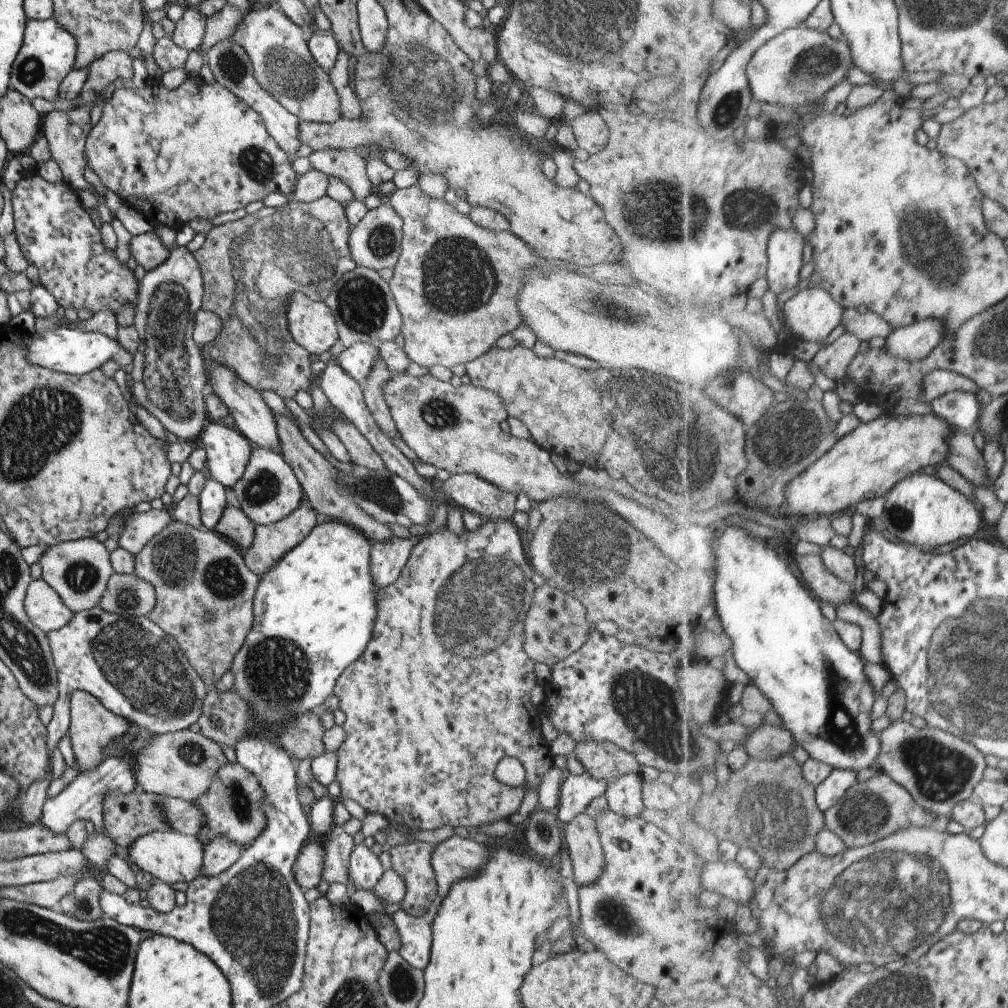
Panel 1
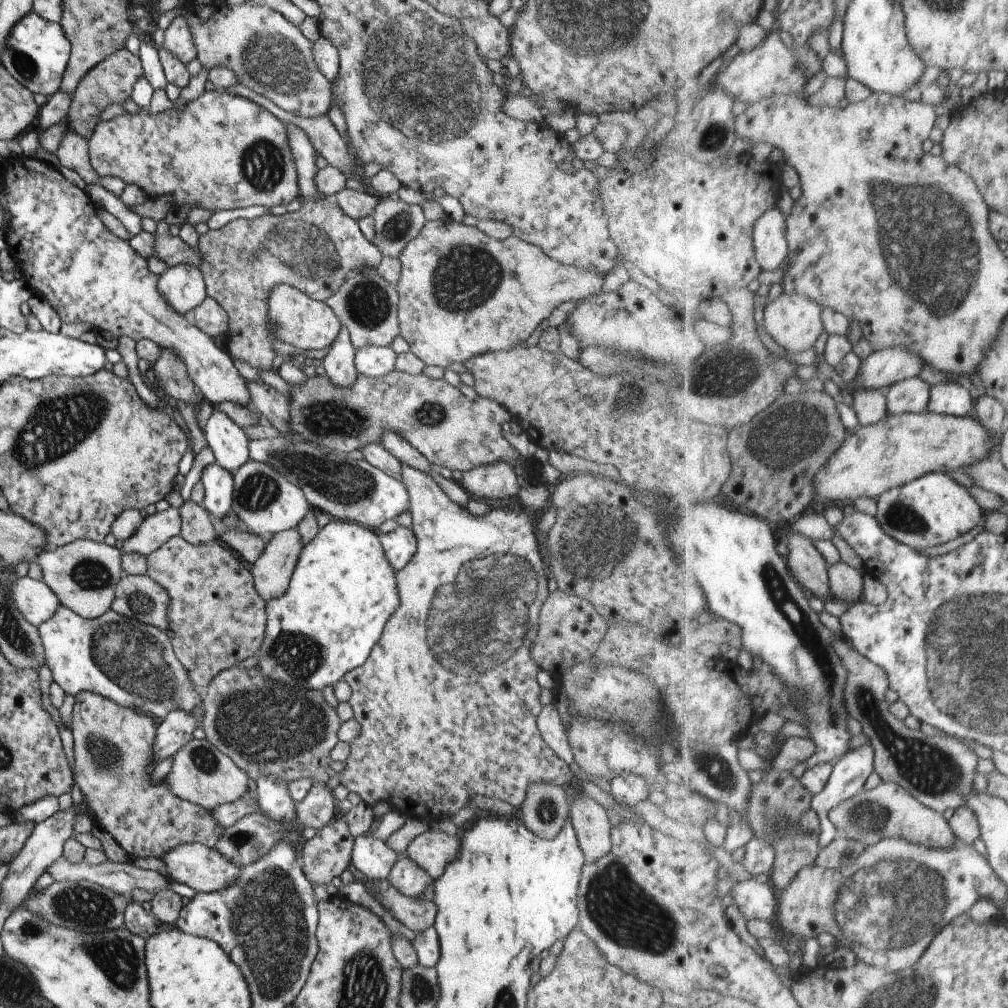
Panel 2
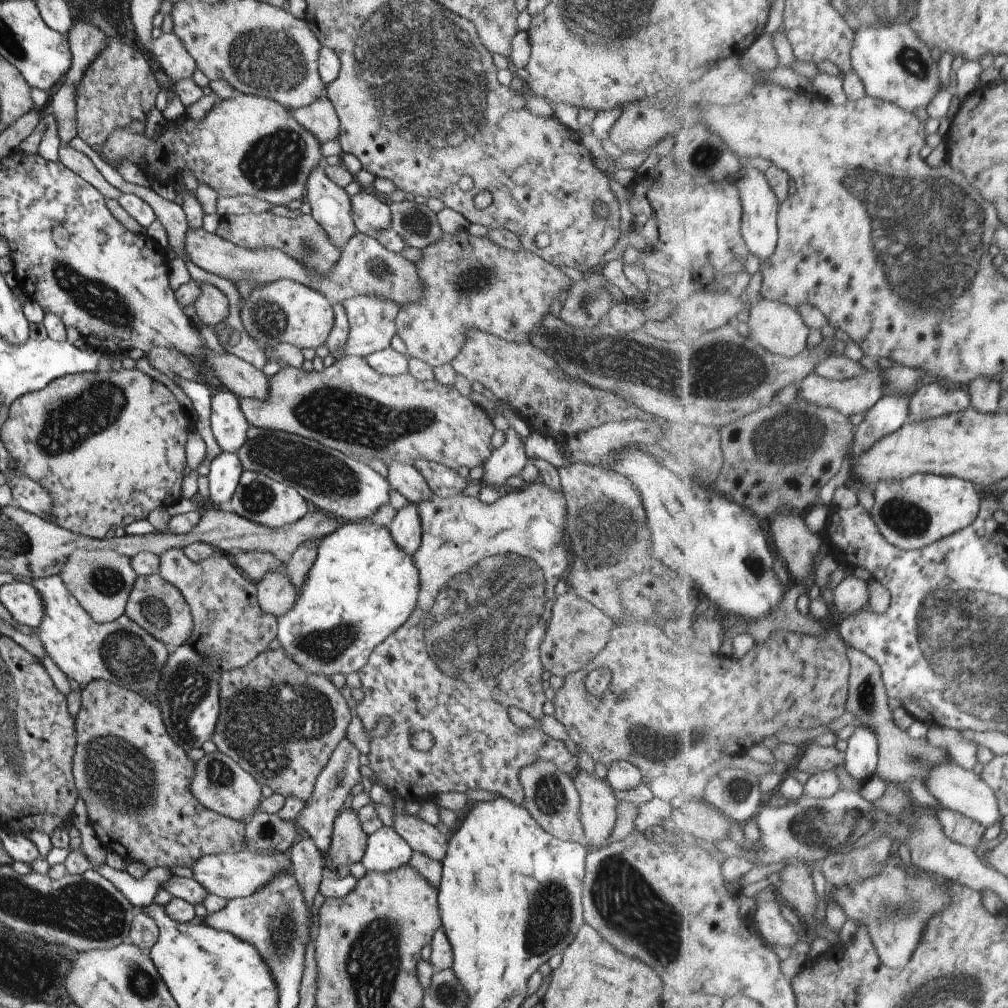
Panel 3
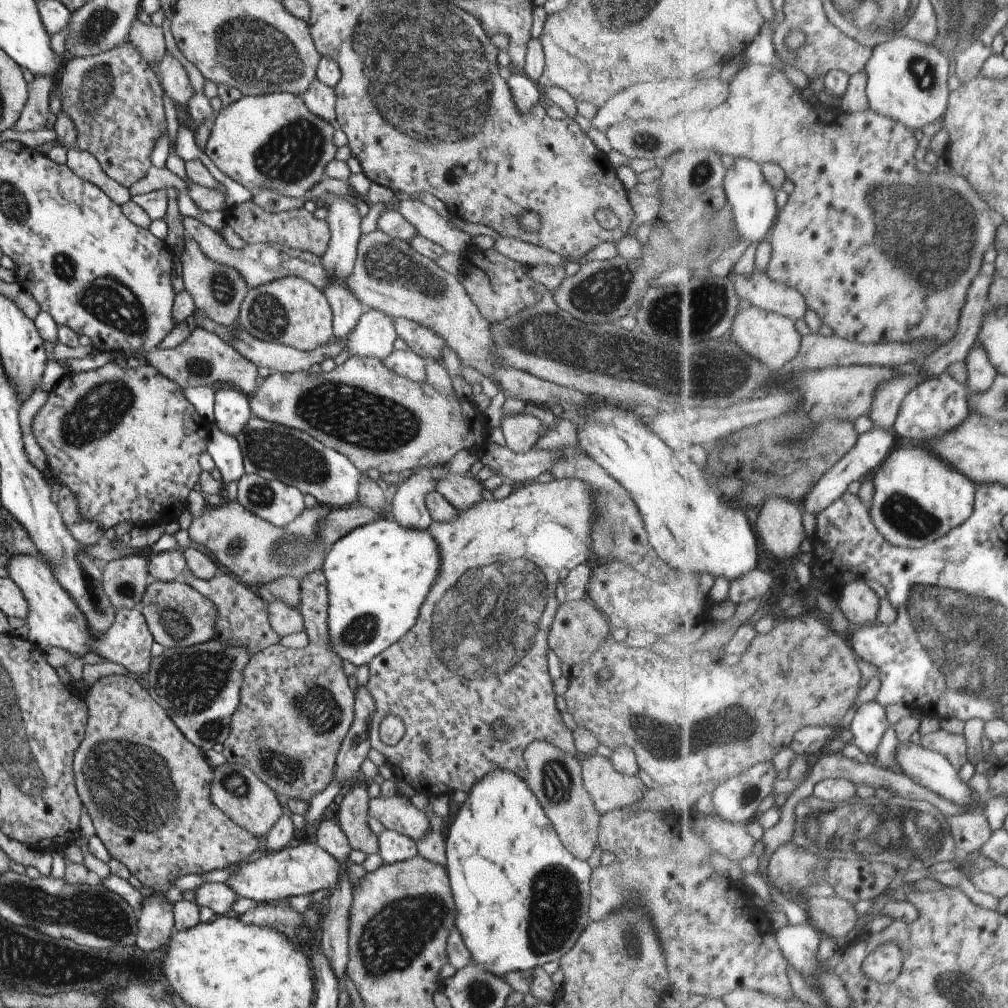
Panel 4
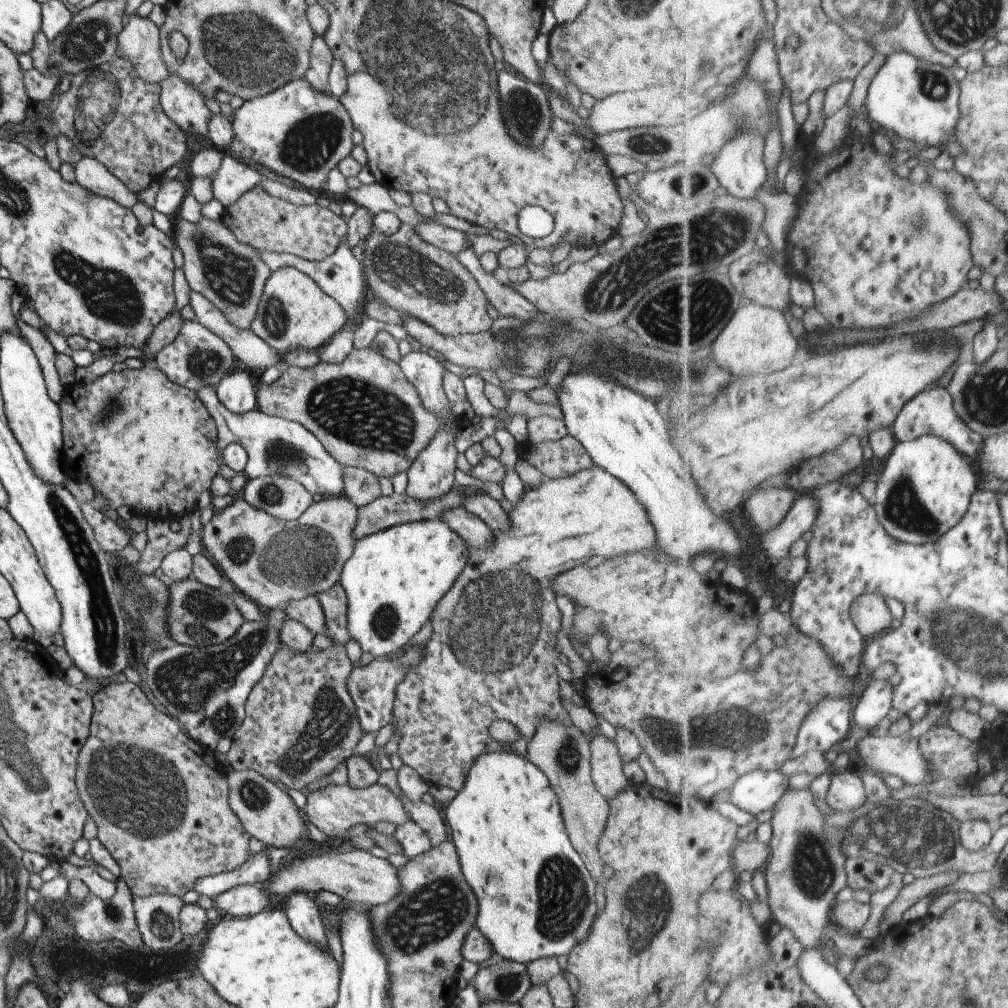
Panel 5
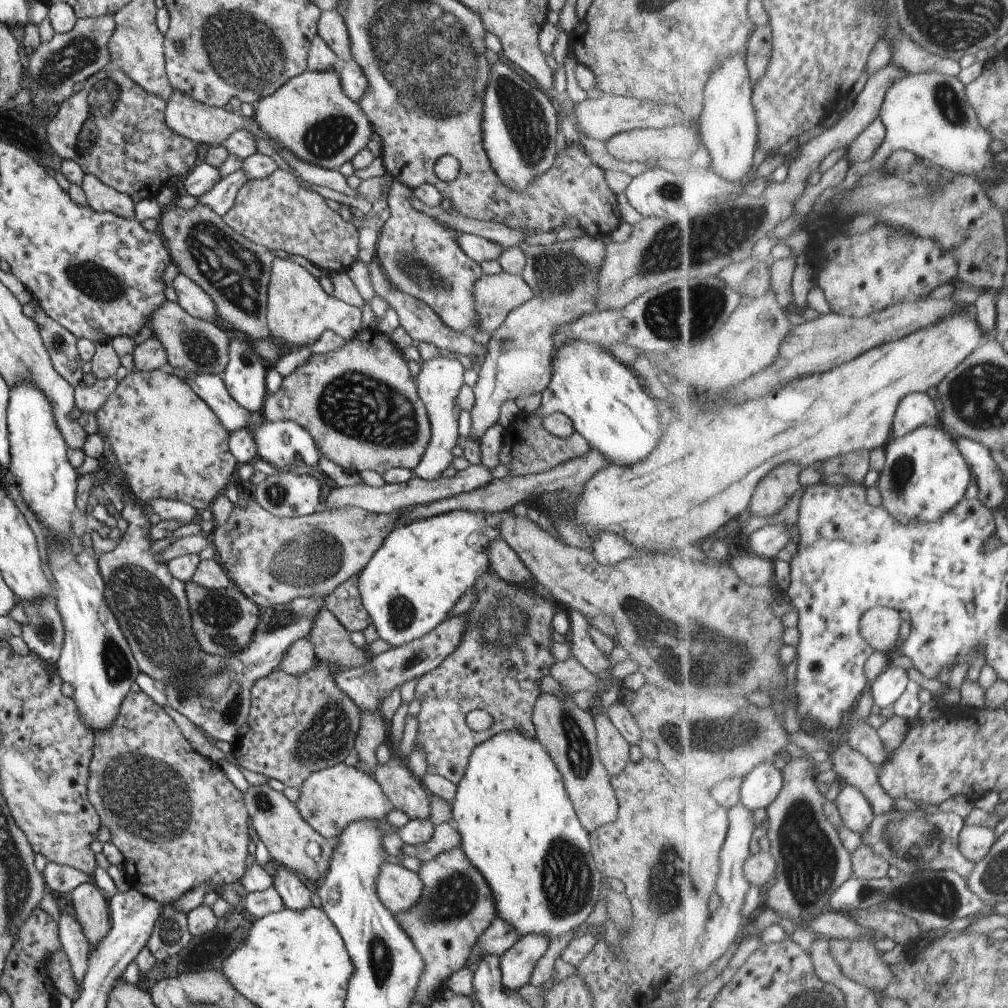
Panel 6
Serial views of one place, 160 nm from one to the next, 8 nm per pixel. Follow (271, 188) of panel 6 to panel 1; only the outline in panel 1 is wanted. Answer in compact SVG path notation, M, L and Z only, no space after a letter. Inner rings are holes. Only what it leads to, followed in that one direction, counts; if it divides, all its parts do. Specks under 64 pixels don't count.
M326 195L309 200L309 203L290 199L281 207L265 207L246 214L240 220L212 226L203 244L192 253L203 286L200 309L213 312L221 322L220 332L215 339L200 348L202 360L211 360L229 368L243 384L251 386L258 393L265 392L264 387L267 387L269 392L275 391L285 400L294 398L301 390L307 392L309 384L313 382L311 378L316 377L310 370L309 354L291 338L284 302L293 292L301 292L309 300L324 302L335 280L356 268L347 250L349 230L343 205Z

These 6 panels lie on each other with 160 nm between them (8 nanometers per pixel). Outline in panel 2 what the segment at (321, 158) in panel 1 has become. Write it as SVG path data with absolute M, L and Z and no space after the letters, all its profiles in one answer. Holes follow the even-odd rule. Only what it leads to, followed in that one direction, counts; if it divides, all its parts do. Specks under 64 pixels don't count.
M233 83L231 86L228 86L223 90L224 93L226 92L229 95L239 95L255 102L257 105L263 107L263 109L273 114L273 116L278 118L282 123L296 126L299 130L302 130L305 133L305 136L311 143L314 151L317 152L317 154L320 154L319 156L323 157L328 162L330 167L339 169L342 172L342 175L346 176L346 180L356 176L356 169L354 164L357 164L358 160L355 158L355 156L351 156L347 153L345 142L341 139L339 132L335 129L335 126L333 126L333 124L329 121L326 113L312 117L292 115L290 112L284 111L282 108L275 106L271 100L267 100L267 98L263 98L263 96L255 94L253 90L249 90L249 88L245 88L245 86L241 86L239 83Z

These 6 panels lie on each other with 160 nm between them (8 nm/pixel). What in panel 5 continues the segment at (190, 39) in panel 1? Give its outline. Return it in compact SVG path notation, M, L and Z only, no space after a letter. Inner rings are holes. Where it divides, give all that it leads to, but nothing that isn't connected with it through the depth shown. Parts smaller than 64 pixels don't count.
M168 74L159 85L160 93L158 99L165 116L167 116L167 118L184 133L191 132L191 134L206 136L206 133L208 132L208 122L210 121L212 113L203 103L202 96L177 75Z

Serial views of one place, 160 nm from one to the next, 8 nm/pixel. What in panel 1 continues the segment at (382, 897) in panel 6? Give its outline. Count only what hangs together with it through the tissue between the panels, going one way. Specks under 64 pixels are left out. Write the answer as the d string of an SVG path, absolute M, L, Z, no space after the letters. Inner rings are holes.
M173 830L155 831L137 837L137 840L127 850L123 851L138 866L139 874L148 872L151 876L170 885L174 882L188 883L201 876L202 845L196 835L186 835Z

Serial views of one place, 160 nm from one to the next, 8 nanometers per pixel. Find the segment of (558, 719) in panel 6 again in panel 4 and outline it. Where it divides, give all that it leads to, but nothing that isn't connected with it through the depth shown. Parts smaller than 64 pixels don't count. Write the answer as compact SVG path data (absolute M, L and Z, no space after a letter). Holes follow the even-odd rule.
M539 739L531 741L524 748L522 757L526 770L524 779L551 821L561 844L571 856L587 860L598 842L600 814L582 785L579 756L566 753L549 741Z

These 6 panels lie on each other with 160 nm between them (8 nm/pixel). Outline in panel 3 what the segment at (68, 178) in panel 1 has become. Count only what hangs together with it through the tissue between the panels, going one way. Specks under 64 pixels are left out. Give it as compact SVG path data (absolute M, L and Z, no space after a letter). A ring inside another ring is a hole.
M61 145L58 150L58 160L65 168L78 174L85 182L96 188L106 199L116 199L121 194L101 176L91 159L80 151Z

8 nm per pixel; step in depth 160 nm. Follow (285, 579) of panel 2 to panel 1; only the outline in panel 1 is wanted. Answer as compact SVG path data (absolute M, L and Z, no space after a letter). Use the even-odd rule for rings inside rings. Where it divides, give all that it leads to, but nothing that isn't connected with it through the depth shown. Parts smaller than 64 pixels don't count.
M303 497L301 503L293 512L289 512L285 518L267 524L258 526L253 525L253 540L251 546L245 551L242 557L245 566L254 572L258 578L263 576L268 569L273 567L281 557L290 551L295 545L298 545L301 540L316 526L317 512L313 512L313 508L309 506L309 502Z

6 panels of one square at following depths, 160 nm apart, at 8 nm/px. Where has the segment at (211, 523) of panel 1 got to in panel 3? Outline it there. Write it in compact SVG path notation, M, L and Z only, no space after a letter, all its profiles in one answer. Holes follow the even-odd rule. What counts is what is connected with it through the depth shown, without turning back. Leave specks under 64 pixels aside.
M220 451L208 466L208 502L217 504L219 508L227 508L241 471L242 466L236 453Z

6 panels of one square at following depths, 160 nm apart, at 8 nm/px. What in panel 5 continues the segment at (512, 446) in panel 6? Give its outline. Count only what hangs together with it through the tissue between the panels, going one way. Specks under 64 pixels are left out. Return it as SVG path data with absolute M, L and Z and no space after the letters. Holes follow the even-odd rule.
M569 434L556 441L532 445L520 452L521 459L527 461L537 472L541 472L546 480L558 479L593 465L581 443Z

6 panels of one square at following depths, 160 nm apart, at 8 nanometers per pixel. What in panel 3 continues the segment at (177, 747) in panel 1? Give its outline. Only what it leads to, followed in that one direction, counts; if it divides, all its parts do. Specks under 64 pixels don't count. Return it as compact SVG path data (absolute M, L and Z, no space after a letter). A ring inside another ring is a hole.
M216 751L205 753L195 764L196 768L190 784L190 791L201 806L243 823L257 814L263 798L261 796L261 785L236 762Z

